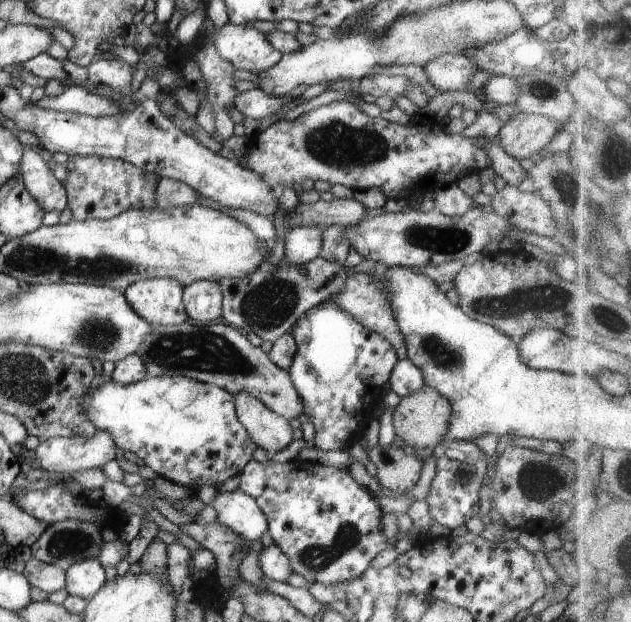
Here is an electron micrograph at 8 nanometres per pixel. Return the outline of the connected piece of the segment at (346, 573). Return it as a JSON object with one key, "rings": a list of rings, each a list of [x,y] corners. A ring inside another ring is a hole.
{"rings":[[[252,459],[243,468],[239,483],[234,488],[249,494],[257,502],[267,518],[268,531],[274,544],[289,558],[293,573],[307,580],[306,588],[317,582],[331,586],[361,576],[372,560],[394,542],[383,532],[381,521],[384,512],[377,498],[366,486],[356,482],[349,467],[335,468],[299,459],[287,464],[264,466]]]}

